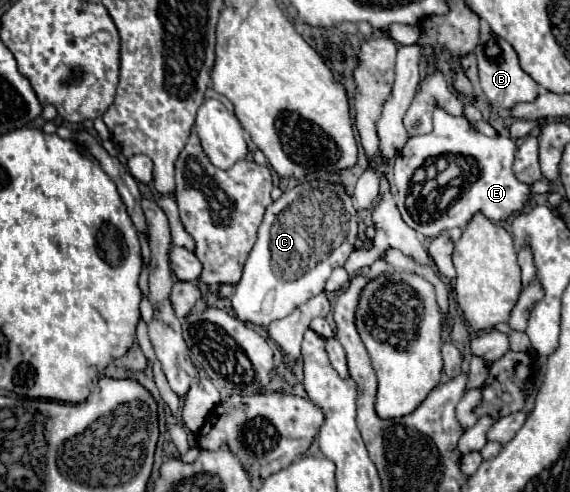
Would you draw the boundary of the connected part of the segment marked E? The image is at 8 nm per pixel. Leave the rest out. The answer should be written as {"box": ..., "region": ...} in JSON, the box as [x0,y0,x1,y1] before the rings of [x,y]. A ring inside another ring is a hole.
{"box":[393,109,531,237],"region":[[[443,109],[433,111],[433,131],[427,135],[411,137],[403,153],[397,155],[393,165],[393,181],[395,181],[395,201],[401,211],[403,221],[413,227],[417,233],[425,237],[437,237],[447,229],[453,227],[465,227],[469,219],[481,211],[491,221],[503,221],[515,213],[521,213],[529,207],[531,201],[531,187],[527,183],[521,183],[513,175],[513,155],[515,155],[515,141],[503,135],[487,137],[471,129],[469,121],[465,117],[451,117]],[[441,155],[463,155],[473,157],[479,165],[479,177],[473,183],[463,183],[459,187],[443,187],[433,189],[427,195],[415,195],[411,191],[411,177],[413,173],[429,159],[429,157],[441,157]]]}

